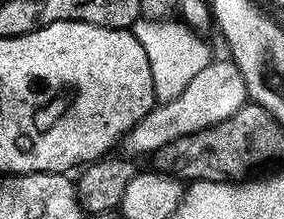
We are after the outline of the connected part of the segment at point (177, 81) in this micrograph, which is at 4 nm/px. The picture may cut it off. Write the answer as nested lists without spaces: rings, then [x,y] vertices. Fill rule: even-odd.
[[[139,18],[134,22],[133,33],[136,41],[144,45],[144,53],[148,53],[148,65],[152,69],[152,85],[154,98],[158,103],[166,103],[172,97],[184,93],[184,85],[192,81],[200,69],[212,62],[210,47],[201,34],[187,27],[182,21],[148,21]]]

